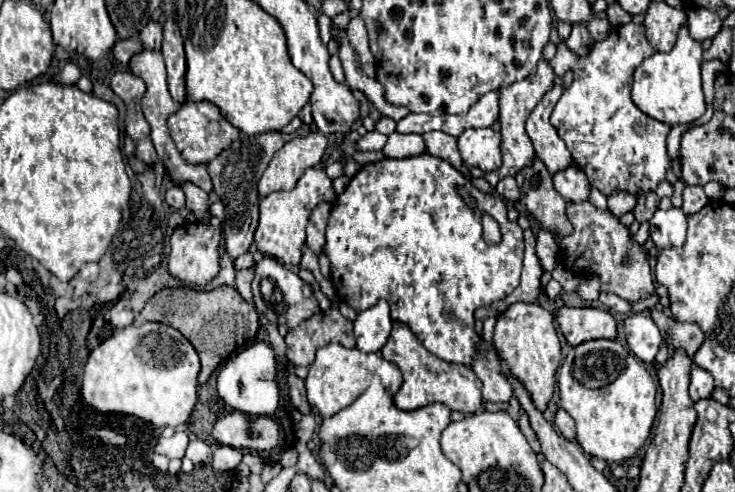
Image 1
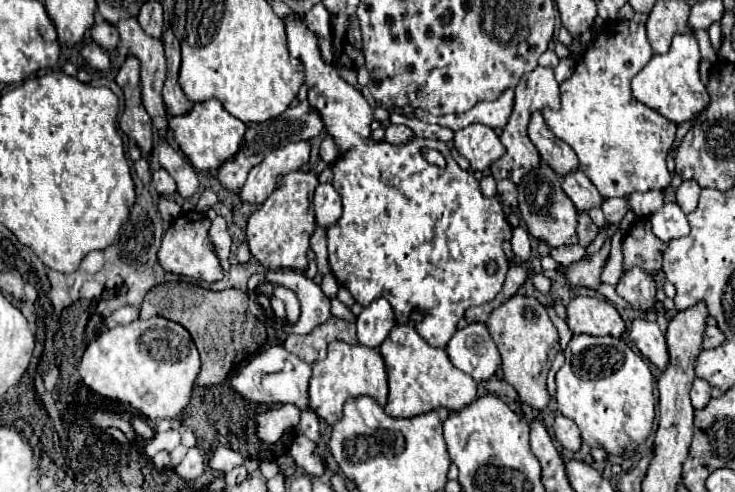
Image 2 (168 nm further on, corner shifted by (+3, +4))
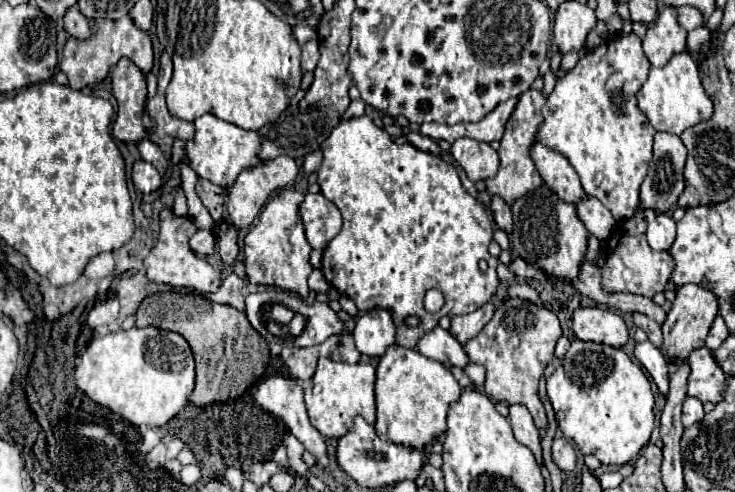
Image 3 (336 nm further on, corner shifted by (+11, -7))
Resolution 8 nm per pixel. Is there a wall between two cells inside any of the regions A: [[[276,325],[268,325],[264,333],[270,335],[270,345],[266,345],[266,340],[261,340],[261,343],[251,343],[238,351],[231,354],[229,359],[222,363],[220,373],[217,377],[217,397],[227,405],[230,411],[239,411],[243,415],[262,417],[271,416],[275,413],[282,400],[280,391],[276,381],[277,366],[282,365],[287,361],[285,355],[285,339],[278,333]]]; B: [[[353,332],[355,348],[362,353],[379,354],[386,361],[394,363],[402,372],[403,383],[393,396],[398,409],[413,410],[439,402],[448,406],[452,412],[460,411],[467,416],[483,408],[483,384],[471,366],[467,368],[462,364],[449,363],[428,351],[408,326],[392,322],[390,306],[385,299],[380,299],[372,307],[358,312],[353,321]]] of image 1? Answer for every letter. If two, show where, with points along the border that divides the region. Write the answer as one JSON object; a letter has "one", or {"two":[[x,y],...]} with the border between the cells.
{"A":"one","B":{"two":[[392,322],[389,334],[379,353]]}}

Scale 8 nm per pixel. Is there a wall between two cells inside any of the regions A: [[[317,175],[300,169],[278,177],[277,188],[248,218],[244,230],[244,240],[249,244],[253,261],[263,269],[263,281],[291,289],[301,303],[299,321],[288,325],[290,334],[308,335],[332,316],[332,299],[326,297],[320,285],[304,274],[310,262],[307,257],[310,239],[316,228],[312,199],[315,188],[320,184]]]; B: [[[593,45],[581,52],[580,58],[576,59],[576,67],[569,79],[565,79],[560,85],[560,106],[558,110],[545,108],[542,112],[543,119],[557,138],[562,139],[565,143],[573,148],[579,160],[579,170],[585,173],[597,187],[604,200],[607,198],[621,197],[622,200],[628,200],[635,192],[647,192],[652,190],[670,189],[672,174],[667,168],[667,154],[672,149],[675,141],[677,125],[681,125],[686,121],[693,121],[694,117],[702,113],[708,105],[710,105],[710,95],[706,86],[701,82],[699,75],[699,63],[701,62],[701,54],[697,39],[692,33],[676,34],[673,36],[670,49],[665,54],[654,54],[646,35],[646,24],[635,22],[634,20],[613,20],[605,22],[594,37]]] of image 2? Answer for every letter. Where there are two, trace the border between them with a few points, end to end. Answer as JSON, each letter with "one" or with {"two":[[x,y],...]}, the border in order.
{"A":{"two":[[263,269],[293,268],[303,272]]},"B":{"two":[[654,54],[630,80],[631,93],[645,105],[656,110],[676,125]]}}

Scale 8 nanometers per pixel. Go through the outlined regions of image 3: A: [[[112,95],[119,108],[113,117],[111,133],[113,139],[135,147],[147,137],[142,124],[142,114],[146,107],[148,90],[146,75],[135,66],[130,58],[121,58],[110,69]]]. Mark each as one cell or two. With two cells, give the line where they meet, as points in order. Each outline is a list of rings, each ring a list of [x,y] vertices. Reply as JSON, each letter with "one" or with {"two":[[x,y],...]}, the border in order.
{"A":"one"}

